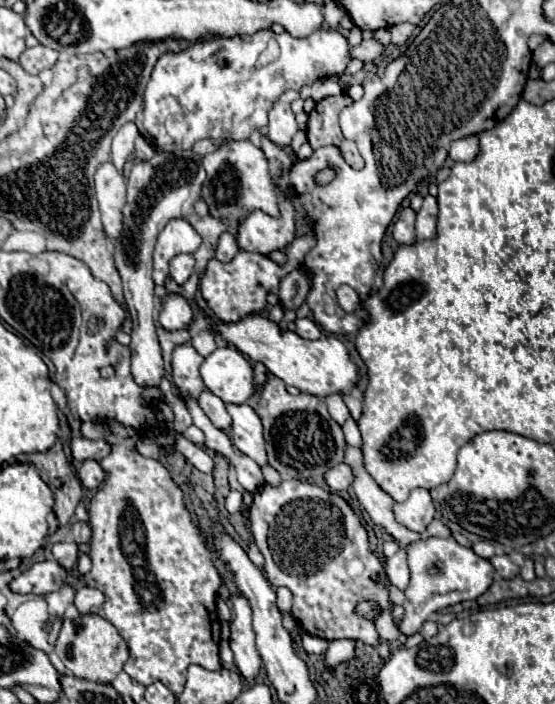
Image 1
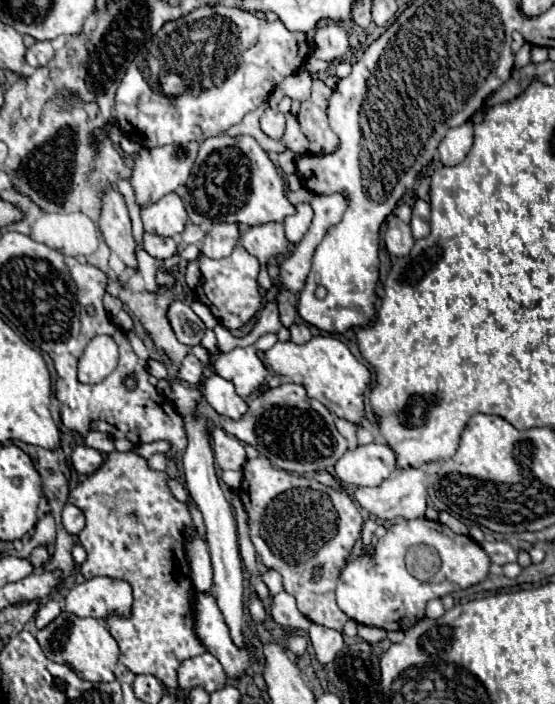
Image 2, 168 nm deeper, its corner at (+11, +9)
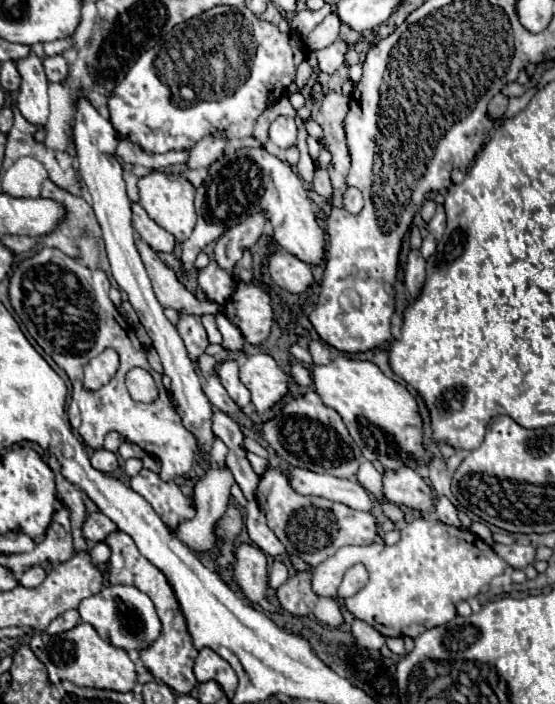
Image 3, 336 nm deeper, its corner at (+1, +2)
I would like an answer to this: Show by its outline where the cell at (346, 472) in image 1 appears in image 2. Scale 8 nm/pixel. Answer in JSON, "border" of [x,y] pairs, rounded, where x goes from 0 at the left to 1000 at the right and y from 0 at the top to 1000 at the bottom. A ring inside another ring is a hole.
{"border":[[[692,631],[623,639],[602,659],[602,676],[627,690],[681,690],[714,668],[714,651]]]}

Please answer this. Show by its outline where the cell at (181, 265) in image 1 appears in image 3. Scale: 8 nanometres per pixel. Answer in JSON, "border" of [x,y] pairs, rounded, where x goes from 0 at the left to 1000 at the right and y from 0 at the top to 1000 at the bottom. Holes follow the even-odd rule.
{"border":[[[238,288],[238,322],[274,354],[310,359],[314,337],[303,328],[295,328],[288,320],[281,320],[252,288]]]}

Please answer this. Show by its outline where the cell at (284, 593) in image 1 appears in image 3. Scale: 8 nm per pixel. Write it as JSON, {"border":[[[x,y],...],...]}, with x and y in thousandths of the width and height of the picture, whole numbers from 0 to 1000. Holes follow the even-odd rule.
{"border":[[[494,794],[490,811],[486,811],[486,834],[501,837],[515,822],[519,822],[519,803],[505,794]]]}

